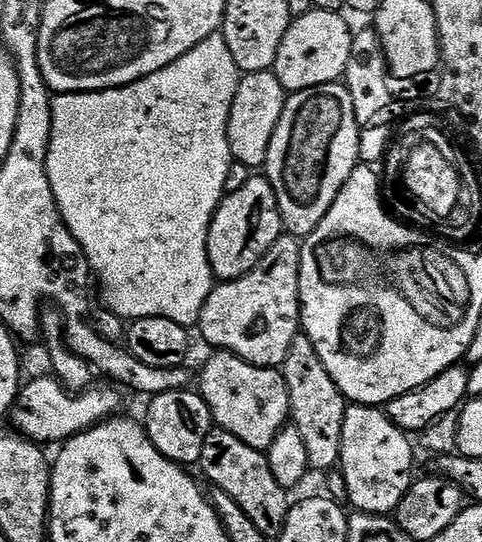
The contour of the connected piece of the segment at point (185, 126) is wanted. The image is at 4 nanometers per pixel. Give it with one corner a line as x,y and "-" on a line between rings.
221,33
208,36
196,48
192,48
180,60
168,64
168,68
160,68
160,72
152,72
146,78
127,86
119,86
116,90
96,90
81,94
59,94
51,101
52,132
50,147
46,157
48,180
52,184
54,198
58,202
58,210
62,214
64,224
72,232
72,236
86,253
93,277
98,277
102,285
102,298
106,306
114,314
125,320
135,318
167,318
187,328
197,327
198,317
214,290
216,279
208,260
208,228
214,219
218,205
227,193
226,181
230,178
232,159
228,148
228,116
232,112
232,100
236,96
240,71
232,60
232,52
228,52
228,44

